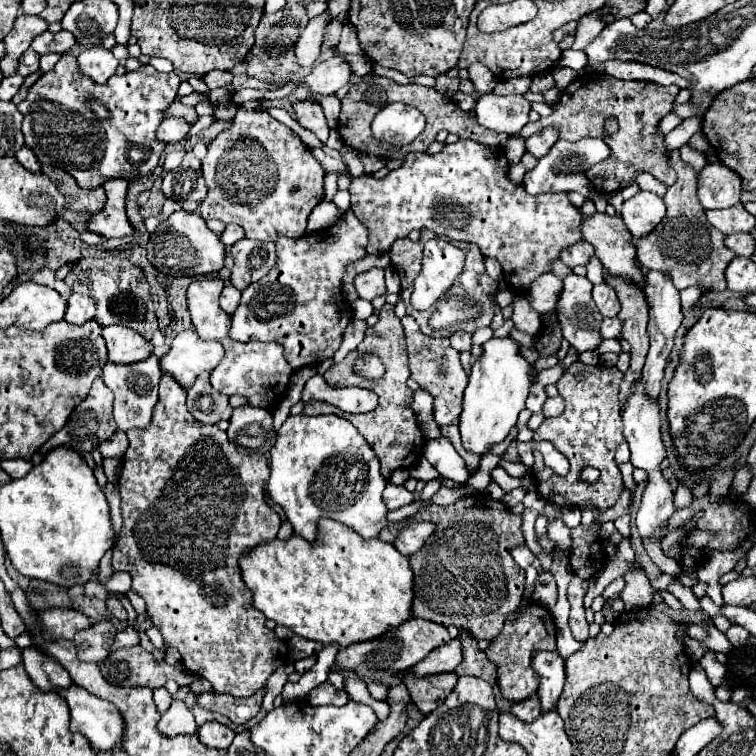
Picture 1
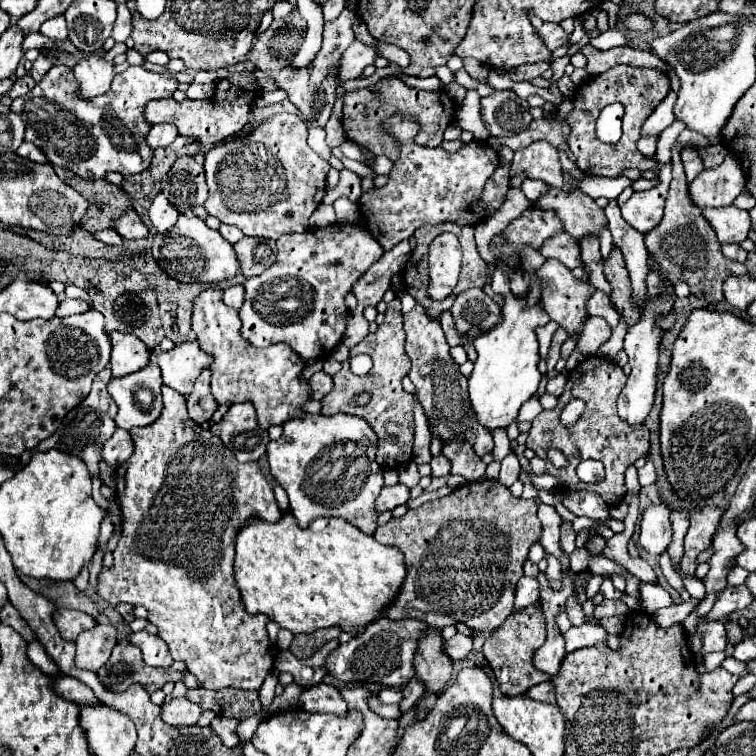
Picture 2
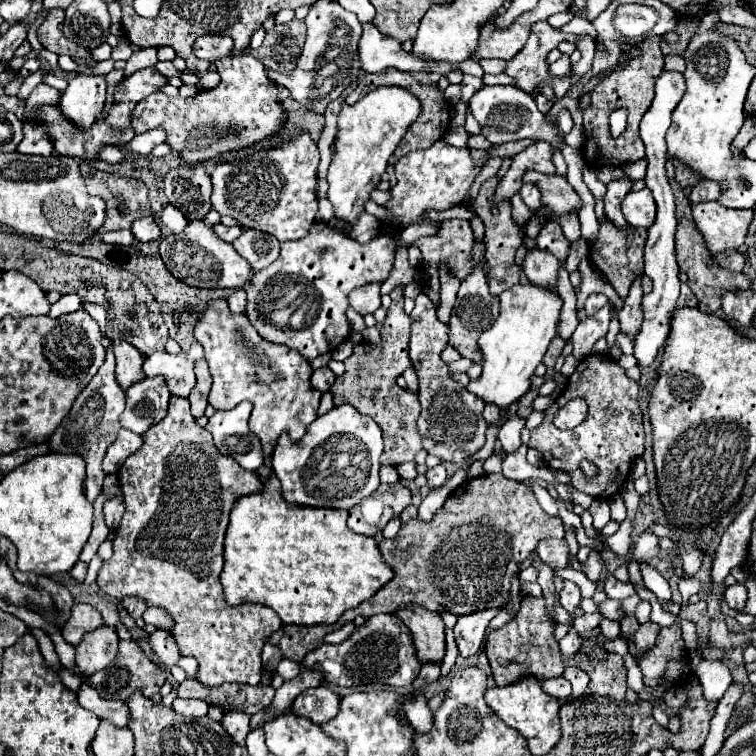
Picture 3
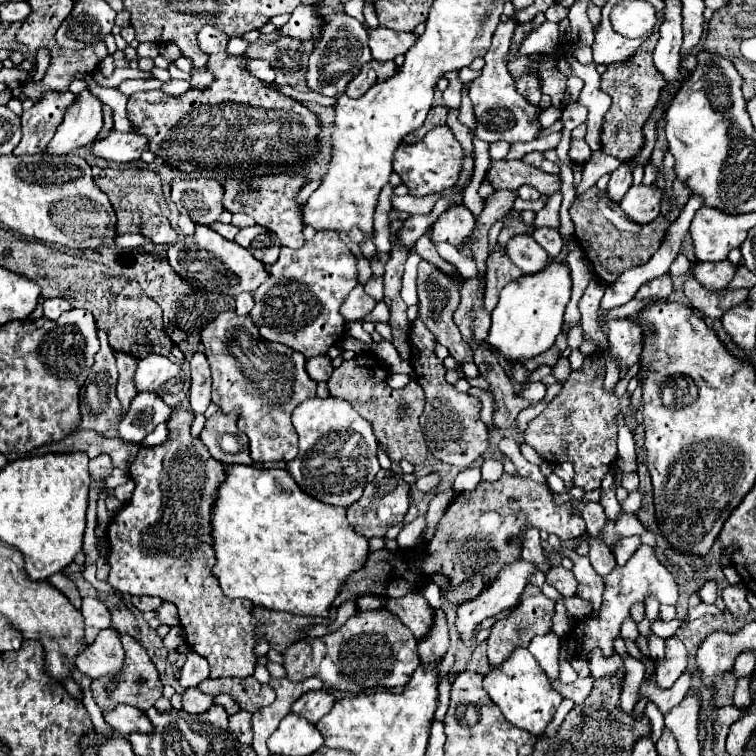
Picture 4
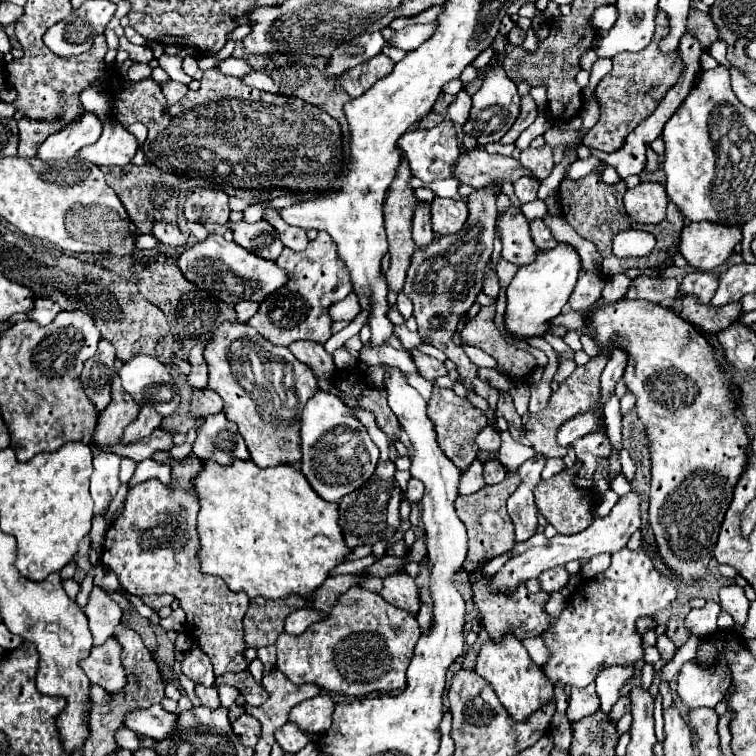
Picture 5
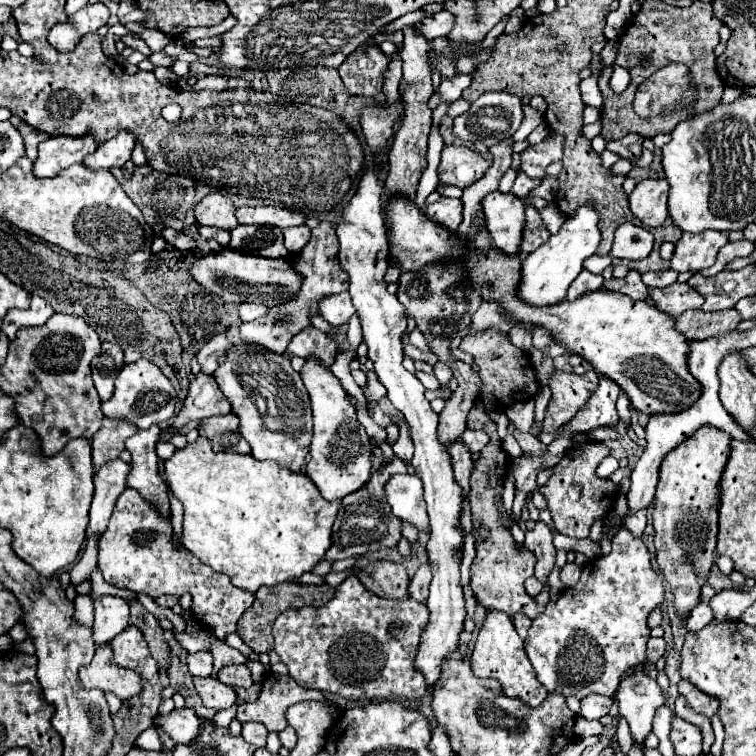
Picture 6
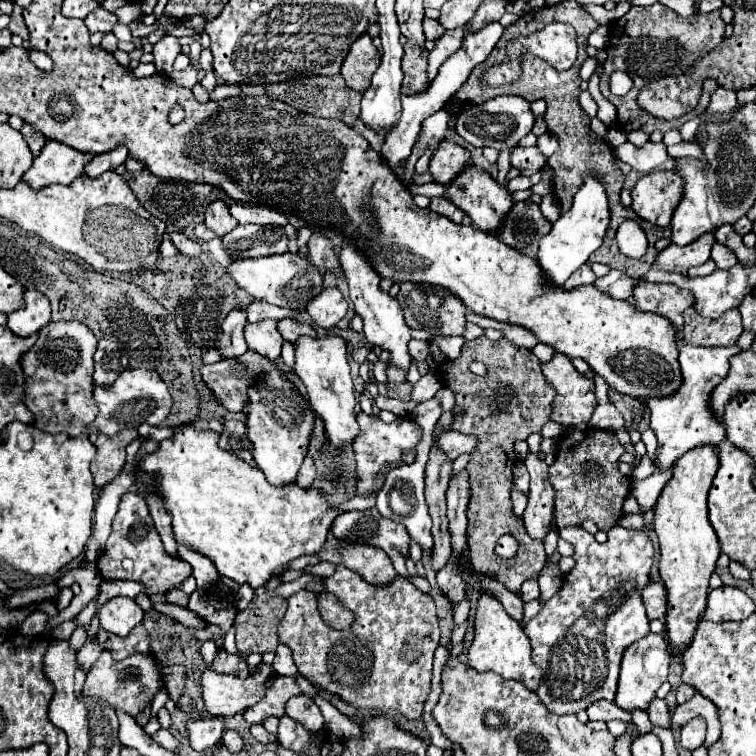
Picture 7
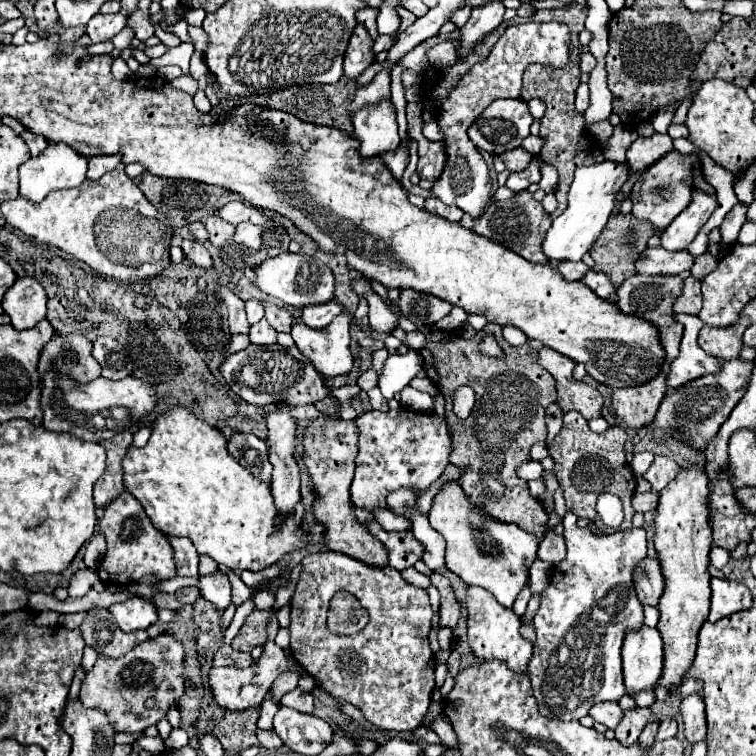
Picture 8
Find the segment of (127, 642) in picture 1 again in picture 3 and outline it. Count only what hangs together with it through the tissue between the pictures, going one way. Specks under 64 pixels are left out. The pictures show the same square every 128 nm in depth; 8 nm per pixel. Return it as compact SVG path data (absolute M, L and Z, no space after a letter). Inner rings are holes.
M156 630L150 634L150 646L160 658L160 662L166 662L166 666L174 666L182 656L175 642L174 636L166 630Z

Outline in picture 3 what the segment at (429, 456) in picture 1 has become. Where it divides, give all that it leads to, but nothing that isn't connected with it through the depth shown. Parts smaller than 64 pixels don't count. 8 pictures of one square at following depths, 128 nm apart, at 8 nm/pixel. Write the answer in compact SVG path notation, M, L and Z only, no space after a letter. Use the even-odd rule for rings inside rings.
M440 464L440 466L436 466L436 468L430 468L428 472L426 472L426 480L428 480L428 488L440 488L440 486L444 486L444 482L446 482L446 468Z

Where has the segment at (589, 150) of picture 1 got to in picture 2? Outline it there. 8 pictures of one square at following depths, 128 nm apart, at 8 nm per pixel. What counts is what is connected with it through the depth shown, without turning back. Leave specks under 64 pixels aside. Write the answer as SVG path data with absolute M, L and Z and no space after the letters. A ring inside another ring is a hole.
M526 178L524 182L522 182L522 192L524 192L524 196L528 198L528 200L538 200L544 192L548 190L548 184L544 184L542 180L530 180L530 178Z

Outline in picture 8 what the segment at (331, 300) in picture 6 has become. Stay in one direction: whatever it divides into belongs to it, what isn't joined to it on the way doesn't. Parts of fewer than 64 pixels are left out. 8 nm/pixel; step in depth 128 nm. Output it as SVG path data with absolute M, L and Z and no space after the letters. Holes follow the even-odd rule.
M328 302L328 304L318 304L318 306L306 306L302 310L302 320L310 328L326 328L334 316L338 316L342 306L338 302Z

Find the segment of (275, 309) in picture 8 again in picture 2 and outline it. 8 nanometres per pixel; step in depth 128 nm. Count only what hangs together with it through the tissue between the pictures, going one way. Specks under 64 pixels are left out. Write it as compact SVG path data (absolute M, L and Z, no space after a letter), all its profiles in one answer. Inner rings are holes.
M316 372L312 378L310 378L310 386L312 386L312 396L314 400L322 400L332 388L332 376L328 376L326 372Z

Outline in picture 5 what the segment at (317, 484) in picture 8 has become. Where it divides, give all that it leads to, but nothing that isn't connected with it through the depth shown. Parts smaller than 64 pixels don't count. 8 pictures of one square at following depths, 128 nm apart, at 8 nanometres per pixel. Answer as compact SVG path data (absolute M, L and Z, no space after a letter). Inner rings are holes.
M404 570L400 572L394 572L390 576L384 578L384 588L380 592L380 596L398 606L398 608L404 608L412 614L418 612L420 608L420 600L418 600L418 586L414 584L414 578L410 574L406 574Z

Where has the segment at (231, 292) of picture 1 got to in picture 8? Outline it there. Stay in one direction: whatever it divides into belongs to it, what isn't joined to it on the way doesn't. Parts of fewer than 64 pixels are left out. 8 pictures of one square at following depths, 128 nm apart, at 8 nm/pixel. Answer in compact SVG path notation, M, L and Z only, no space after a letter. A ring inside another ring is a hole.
M248 300L246 302L246 314L248 314L248 322L254 324L254 322L260 322L264 318L264 306L262 302L258 300Z

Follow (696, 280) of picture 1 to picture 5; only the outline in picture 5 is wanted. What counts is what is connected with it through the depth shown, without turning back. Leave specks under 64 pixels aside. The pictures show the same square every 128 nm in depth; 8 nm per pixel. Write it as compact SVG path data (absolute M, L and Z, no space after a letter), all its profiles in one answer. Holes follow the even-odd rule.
M686 298L682 302L682 310L680 316L690 322L692 326L696 326L698 332L702 334L718 334L724 328L728 328L730 324L734 324L742 314L742 306L740 302L732 302L726 306L708 306L708 304L698 304L696 298Z

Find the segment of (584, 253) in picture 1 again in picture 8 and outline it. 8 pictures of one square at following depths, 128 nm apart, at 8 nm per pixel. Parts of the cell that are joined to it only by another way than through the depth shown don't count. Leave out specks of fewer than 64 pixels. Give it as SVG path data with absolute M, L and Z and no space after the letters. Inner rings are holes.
M528 190L516 192L512 198L502 202L490 202L486 210L474 220L472 230L492 242L502 244L504 248L510 248L512 252L520 254L532 264L546 264L546 256L542 254L542 238L546 236L546 230L552 226L550 216L544 212L542 204L532 198Z

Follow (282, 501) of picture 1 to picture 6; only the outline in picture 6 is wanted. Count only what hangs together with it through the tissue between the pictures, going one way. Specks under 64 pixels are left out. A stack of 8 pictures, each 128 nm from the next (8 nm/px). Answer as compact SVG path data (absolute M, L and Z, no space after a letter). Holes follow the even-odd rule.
M306 358L300 372L304 386L310 394L314 414L314 438L310 444L310 462L306 474L314 480L320 494L326 500L342 500L344 496L362 488L370 478L370 450L364 426L360 426L354 406L348 400L348 392L342 382L332 374L328 366L322 366L316 358Z

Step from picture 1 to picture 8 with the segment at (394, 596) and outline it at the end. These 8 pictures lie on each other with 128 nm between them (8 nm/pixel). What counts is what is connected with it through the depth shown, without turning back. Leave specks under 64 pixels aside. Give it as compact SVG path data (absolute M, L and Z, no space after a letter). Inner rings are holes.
M170 406L166 414L160 414L152 424L152 436L146 446L130 446L124 462L124 486L144 506L152 524L166 536L186 536L194 542L198 554L214 558L218 564L240 570L262 570L286 552L306 546L308 538L296 526L294 516L288 516L284 524L274 530L278 514L272 502L272 494L266 482L244 470L226 450L226 438L222 432L200 418L194 418L190 410L182 406ZM378 508L372 514L375 520L388 532L401 532L411 527L409 519L395 515L387 509Z

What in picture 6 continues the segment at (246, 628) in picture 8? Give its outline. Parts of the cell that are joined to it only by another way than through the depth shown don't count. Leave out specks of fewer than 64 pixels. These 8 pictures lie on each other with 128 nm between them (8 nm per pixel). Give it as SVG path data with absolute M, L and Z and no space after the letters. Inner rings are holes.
M282 582L278 586L262 586L256 594L254 594L254 604L242 614L242 618L238 620L236 626L236 634L242 636L242 640L256 652L270 652L272 646L272 632L270 626L276 620L278 614L282 614L286 608L290 606L324 606L326 602L330 602L330 598L334 596L334 588L330 588L325 584L292 584L292 582Z

